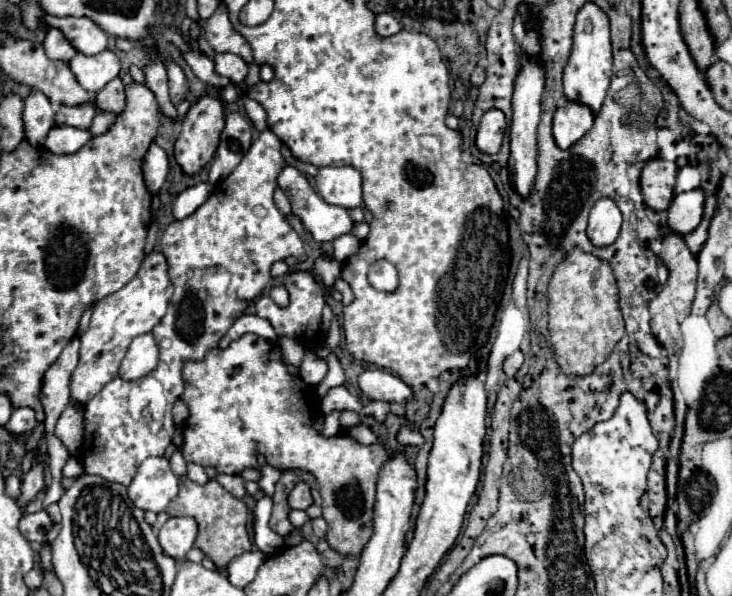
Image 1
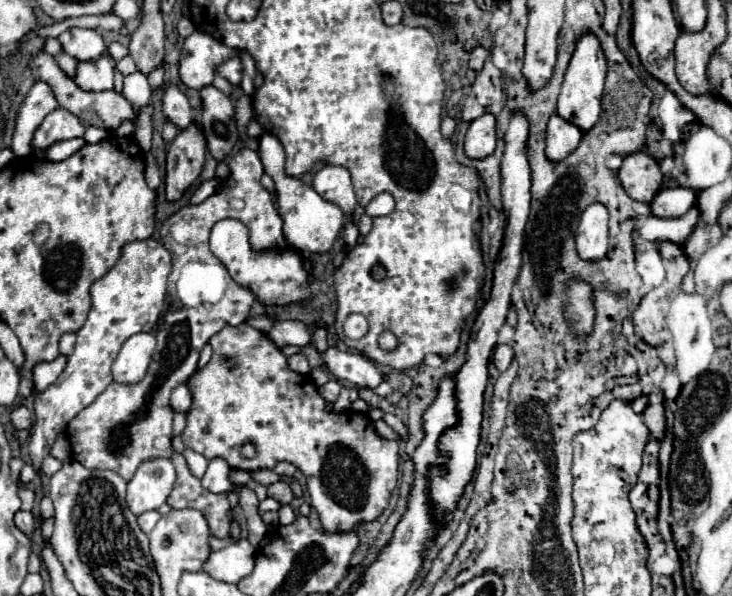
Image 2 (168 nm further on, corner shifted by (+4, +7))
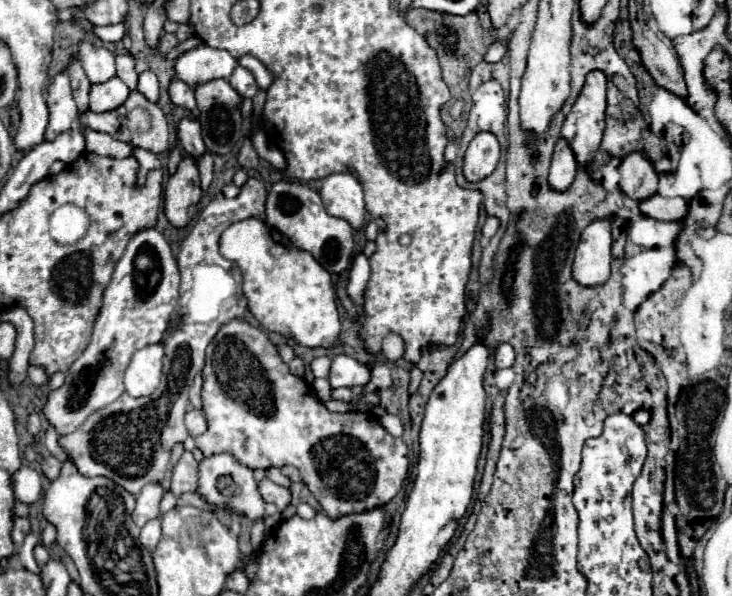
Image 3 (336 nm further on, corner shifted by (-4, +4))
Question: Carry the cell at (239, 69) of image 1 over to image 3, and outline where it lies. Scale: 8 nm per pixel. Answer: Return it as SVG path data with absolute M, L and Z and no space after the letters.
M238 66L232 72L230 84L238 90L238 94L242 94L242 98L252 98L258 92L258 86L256 86L256 80L254 80L252 72L246 70L246 68L242 68L242 66Z

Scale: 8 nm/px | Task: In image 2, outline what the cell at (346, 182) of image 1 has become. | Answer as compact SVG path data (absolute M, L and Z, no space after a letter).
M324 165L314 175L312 187L322 199L336 203L344 213L352 213L354 207L358 205L354 189L352 189L352 181L350 181L350 171L346 167Z

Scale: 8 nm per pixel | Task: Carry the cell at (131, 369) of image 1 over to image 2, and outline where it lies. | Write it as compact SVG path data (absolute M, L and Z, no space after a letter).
M138 333L126 339L118 357L112 363L114 381L126 385L142 381L152 361L154 347L156 347L156 337L152 333Z

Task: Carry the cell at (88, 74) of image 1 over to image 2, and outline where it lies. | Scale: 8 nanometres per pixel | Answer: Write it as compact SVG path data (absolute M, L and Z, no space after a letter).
M102 55L102 59L94 59L94 63L76 65L76 85L86 91L106 91L114 87L114 59Z

